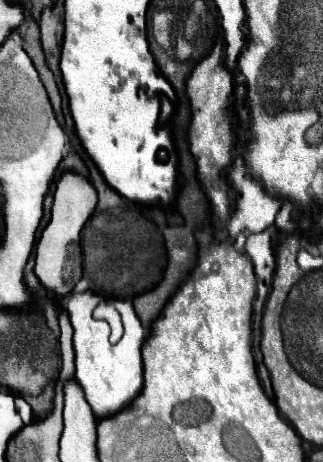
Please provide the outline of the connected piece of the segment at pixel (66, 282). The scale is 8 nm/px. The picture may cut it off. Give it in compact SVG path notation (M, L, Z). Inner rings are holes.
M66 171L60 175L56 183L54 203L52 203L52 217L46 229L40 235L36 245L36 259L34 259L34 273L40 285L50 291L54 297L64 297L72 293L74 285L78 283L78 273L82 271L82 251L80 251L80 231L88 217L96 207L98 195L94 185L74 171Z

